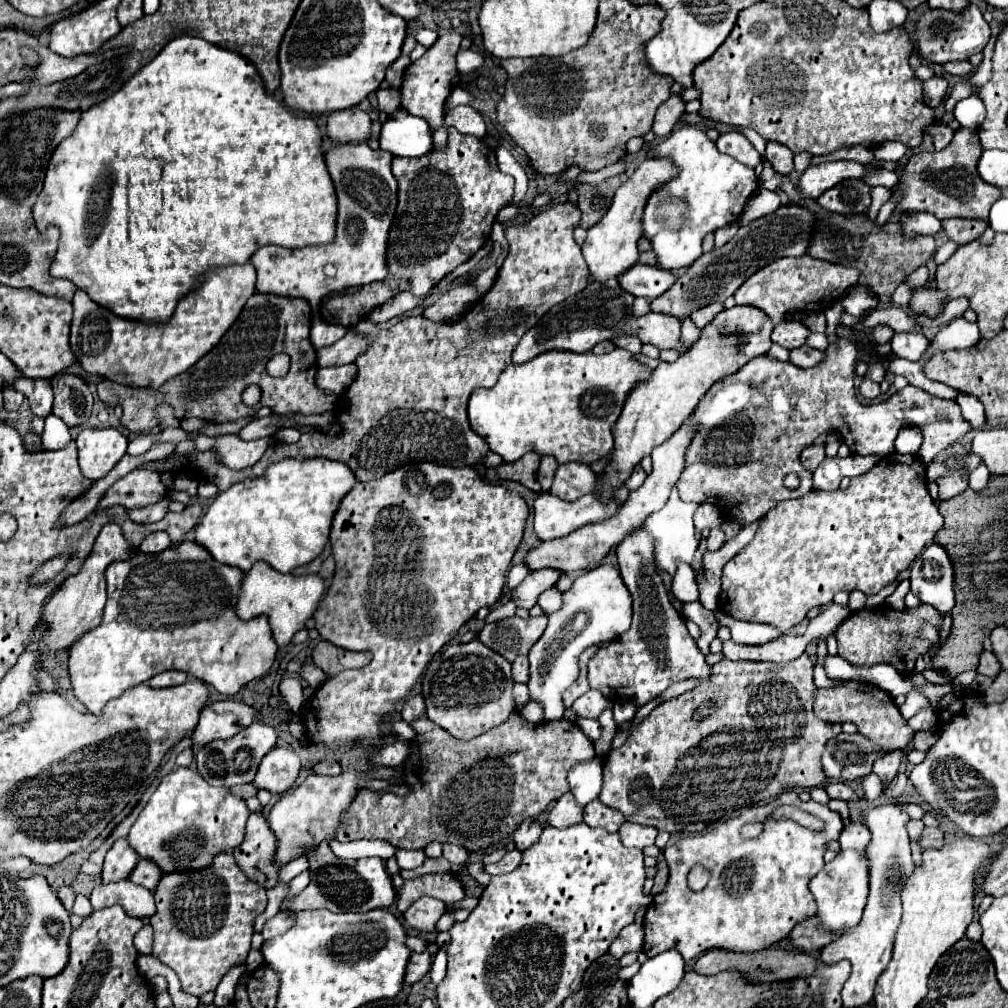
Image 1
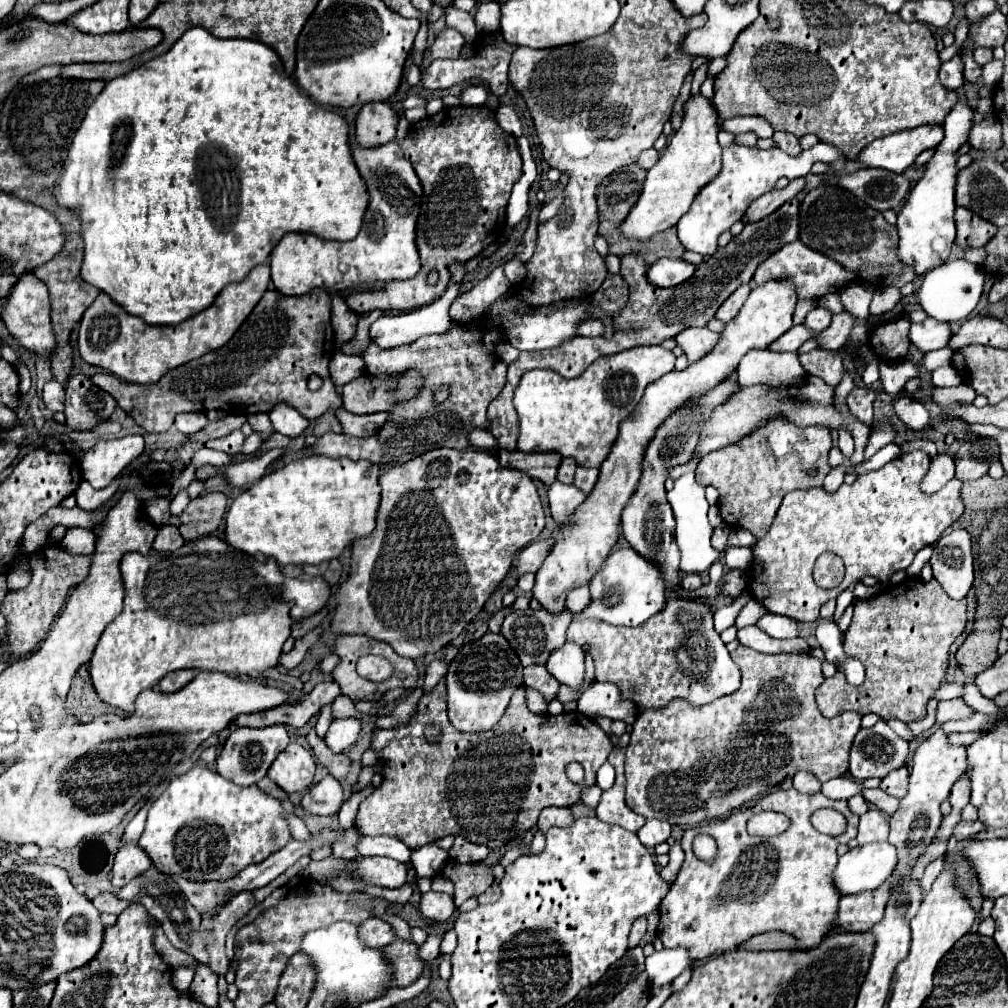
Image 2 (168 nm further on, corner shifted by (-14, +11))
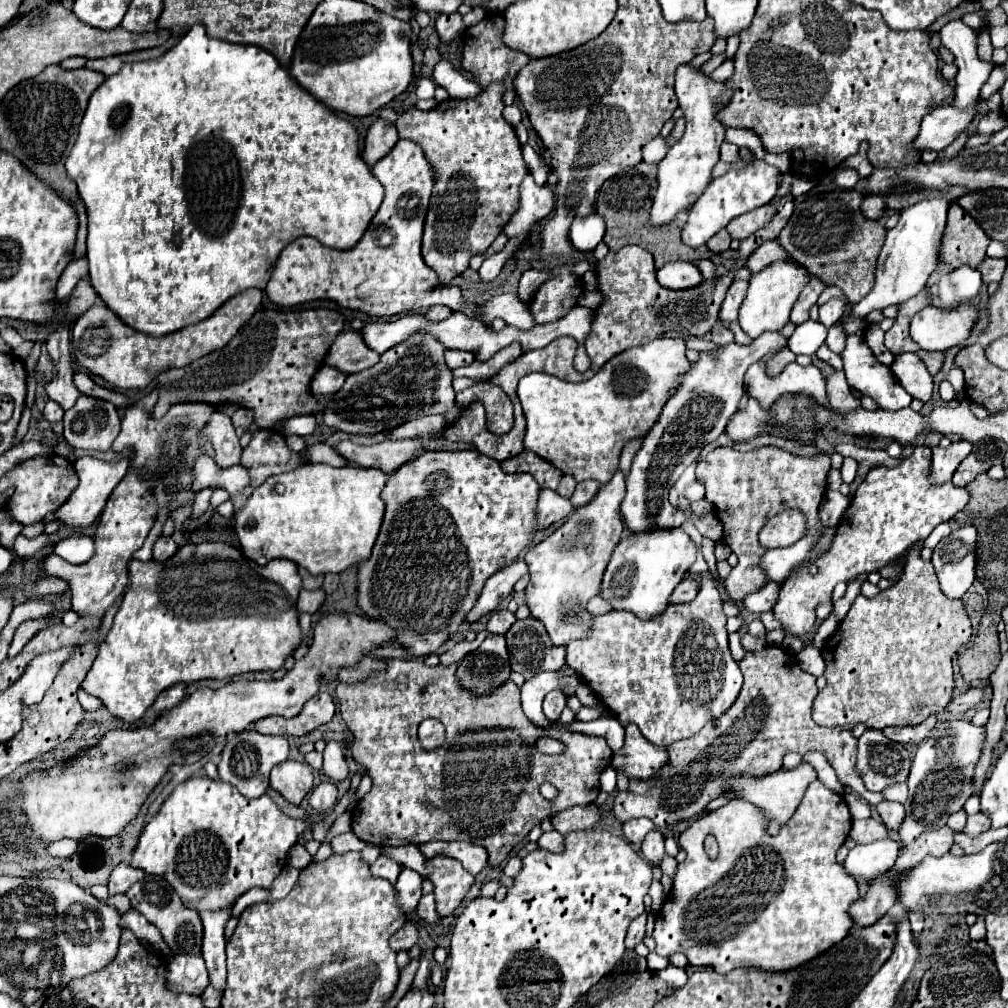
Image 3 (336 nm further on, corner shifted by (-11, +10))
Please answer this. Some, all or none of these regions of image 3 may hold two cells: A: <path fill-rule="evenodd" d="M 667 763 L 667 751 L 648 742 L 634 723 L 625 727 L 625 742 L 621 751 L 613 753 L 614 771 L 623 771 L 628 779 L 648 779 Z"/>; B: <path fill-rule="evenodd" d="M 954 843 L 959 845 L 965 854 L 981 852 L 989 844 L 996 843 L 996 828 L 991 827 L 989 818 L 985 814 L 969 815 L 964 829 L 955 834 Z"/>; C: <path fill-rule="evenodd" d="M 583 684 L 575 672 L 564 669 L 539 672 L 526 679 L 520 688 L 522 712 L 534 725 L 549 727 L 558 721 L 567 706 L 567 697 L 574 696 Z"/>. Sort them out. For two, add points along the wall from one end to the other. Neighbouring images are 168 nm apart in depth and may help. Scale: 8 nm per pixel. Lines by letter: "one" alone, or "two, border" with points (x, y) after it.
A: one
B: two, border (990, 827), (974, 837), (960, 831)
C: two, border (567, 696), (558, 690), (553, 690), (542, 700), (543, 713), (552, 723)

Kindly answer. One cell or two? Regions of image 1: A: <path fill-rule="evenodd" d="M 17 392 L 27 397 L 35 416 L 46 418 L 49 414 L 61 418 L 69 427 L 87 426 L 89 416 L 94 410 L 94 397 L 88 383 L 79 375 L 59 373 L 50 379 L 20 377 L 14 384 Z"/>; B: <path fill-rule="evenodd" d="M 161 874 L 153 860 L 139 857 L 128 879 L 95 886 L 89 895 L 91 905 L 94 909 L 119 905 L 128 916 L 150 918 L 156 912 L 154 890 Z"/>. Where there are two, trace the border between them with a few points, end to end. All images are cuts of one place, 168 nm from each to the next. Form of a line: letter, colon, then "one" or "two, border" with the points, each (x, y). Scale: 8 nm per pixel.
A: two, border (50, 379), (50, 386), (53, 392), (52, 412)
B: two, border (127, 879), (140, 884), (153, 891)

